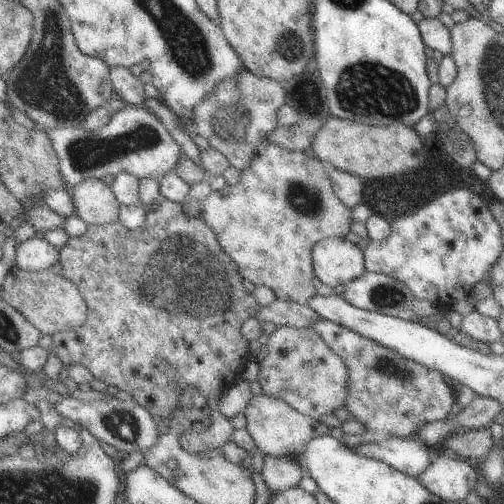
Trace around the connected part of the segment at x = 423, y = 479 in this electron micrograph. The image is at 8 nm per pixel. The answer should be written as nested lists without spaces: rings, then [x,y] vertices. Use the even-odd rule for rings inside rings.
[[[441,452],[436,453],[418,480],[432,494],[457,503],[464,501],[474,486],[482,481],[478,467]]]

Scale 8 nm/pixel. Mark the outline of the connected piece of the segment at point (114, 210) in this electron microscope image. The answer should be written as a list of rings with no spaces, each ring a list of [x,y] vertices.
[[[87,178],[71,188],[75,212],[88,225],[109,225],[119,220],[119,202],[113,188],[102,179]]]

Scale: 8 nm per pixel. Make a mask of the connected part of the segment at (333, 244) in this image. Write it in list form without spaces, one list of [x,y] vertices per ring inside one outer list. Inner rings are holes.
[[[330,237],[318,241],[311,257],[316,281],[333,289],[340,284],[346,286],[366,272],[363,245],[345,238]]]

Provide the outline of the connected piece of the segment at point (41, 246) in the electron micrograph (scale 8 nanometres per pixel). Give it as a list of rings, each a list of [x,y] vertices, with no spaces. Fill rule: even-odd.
[[[29,238],[18,244],[15,250],[16,266],[29,271],[51,270],[60,258],[60,249],[45,238]]]

